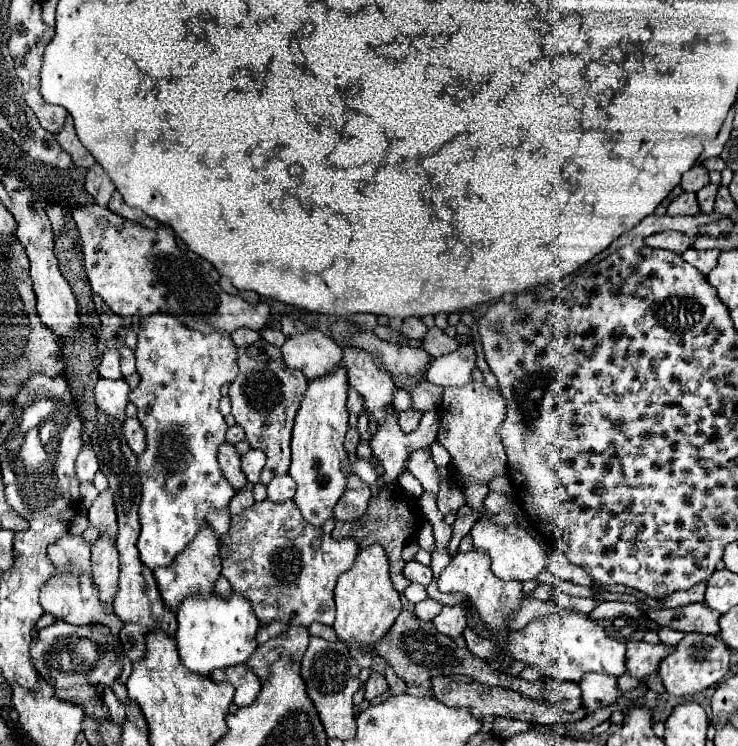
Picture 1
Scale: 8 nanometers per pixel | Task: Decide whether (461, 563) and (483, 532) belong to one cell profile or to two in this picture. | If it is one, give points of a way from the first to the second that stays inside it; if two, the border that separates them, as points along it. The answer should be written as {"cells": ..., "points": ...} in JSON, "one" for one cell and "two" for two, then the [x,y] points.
{"cells":"two","points":[[473,549],[488,555],[492,572],[500,580],[519,580],[522,583]]}

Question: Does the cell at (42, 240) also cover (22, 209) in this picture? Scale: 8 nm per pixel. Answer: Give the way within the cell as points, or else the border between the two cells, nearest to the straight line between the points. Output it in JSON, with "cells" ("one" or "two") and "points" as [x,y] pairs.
{"cells":"one","points":[[34,229]]}

